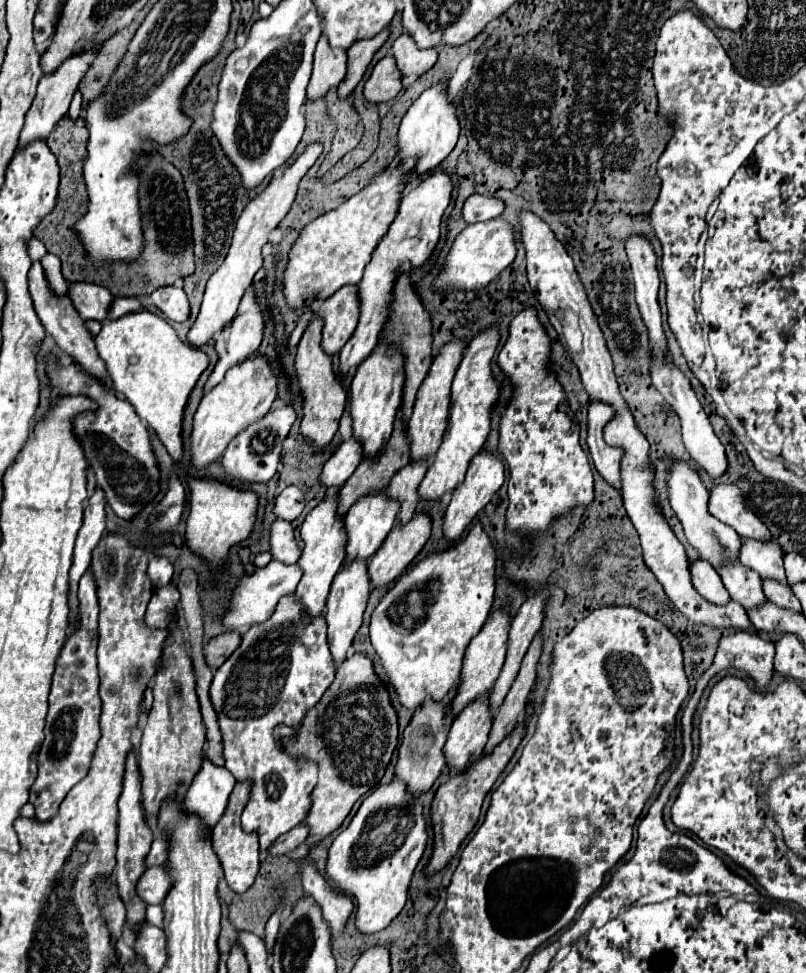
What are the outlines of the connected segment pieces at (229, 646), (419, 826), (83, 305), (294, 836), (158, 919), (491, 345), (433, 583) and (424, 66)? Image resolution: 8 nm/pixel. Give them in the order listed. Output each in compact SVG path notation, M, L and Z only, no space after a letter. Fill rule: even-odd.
M225 631L217 637L213 637L205 647L205 661L209 667L219 667L225 663L227 657L241 645L241 633L239 631Z
M395 777L387 785L379 785L363 799L349 827L335 837L327 861L327 877L331 883L357 903L357 931L383 931L401 913L407 903L415 867L425 853L427 839L423 803L407 791L401 779Z
M73 283L69 285L69 297L77 309L77 313L81 315L81 319L85 321L107 321L111 303L113 303L113 295L99 287L99 285L85 285L85 283Z
M301 823L299 827L287 831L285 835L281 835L273 845L271 845L271 855L285 855L289 851L293 851L297 845L305 843L305 839L309 837L309 827L305 823Z
M148 905L146 911L146 922L150 925L163 928L164 911L161 905Z
M491 325L485 331L481 331L479 335L475 335L471 339L471 343L467 345L461 367L453 379L449 425L443 435L443 443L441 443L439 451L435 453L435 457L431 459L427 475L425 475L423 483L419 485L421 499L435 501L435 499L441 499L447 491L453 491L463 481L471 457L481 451L481 447L491 431L491 411L497 405L497 399L501 393L501 383L493 377L493 371L491 371L491 359L495 355L499 339L501 339L499 325Z
M477 523L465 539L417 561L375 607L369 625L371 643L407 709L419 709L427 695L443 699L457 685L465 649L493 605L495 561L495 547Z
M403 31L397 37L397 41L391 47L391 53L397 59L397 67L401 69L403 77L409 77L409 75L419 77L419 75L427 73L437 61L437 49L435 47L419 49L407 31Z

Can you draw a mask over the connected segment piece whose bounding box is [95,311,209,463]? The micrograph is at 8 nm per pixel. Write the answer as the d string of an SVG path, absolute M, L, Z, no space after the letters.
M149 311L107 321L97 335L95 345L99 357L107 365L113 389L119 389L127 397L137 415L157 433L171 459L179 463L183 457L183 411L195 383L209 365L207 353L199 347L183 343L169 323Z

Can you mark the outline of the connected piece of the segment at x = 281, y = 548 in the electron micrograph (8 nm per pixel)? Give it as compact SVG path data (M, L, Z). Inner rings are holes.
M275 521L271 527L271 555L283 563L295 563L301 557L301 549L295 539L293 525L289 521Z

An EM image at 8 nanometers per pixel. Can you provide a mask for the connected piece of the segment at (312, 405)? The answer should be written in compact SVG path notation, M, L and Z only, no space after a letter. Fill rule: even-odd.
M313 317L309 327L305 329L301 343L297 347L297 357L295 357L295 367L297 367L297 379L301 383L301 391L305 397L303 405L303 421L301 421L301 433L315 441L319 447L325 447L333 435L337 433L339 419L343 415L345 403L347 403L347 393L339 379L335 377L333 371L333 357L321 351L321 329L323 329L323 319Z

